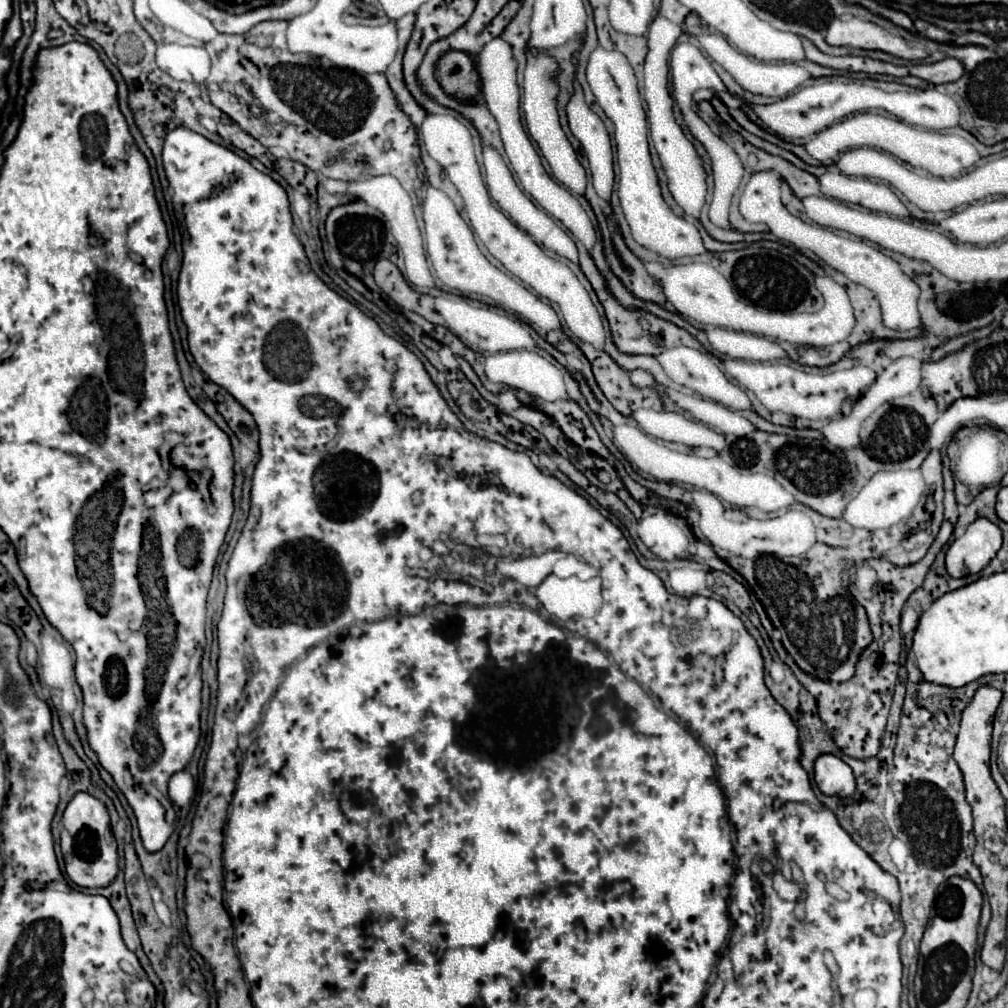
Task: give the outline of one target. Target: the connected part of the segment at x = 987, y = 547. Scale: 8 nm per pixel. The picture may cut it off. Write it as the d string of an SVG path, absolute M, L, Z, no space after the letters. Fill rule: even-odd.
M977 518L961 538L957 538L945 556L949 576L965 578L981 572L1001 548L1001 530L987 518Z

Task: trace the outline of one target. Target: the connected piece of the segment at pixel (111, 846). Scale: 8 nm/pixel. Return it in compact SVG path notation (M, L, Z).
M77 792L65 808L63 826L65 828L61 832L61 850L67 876L75 884L87 888L109 886L117 876L117 842L111 832L109 812L105 804L87 792Z

